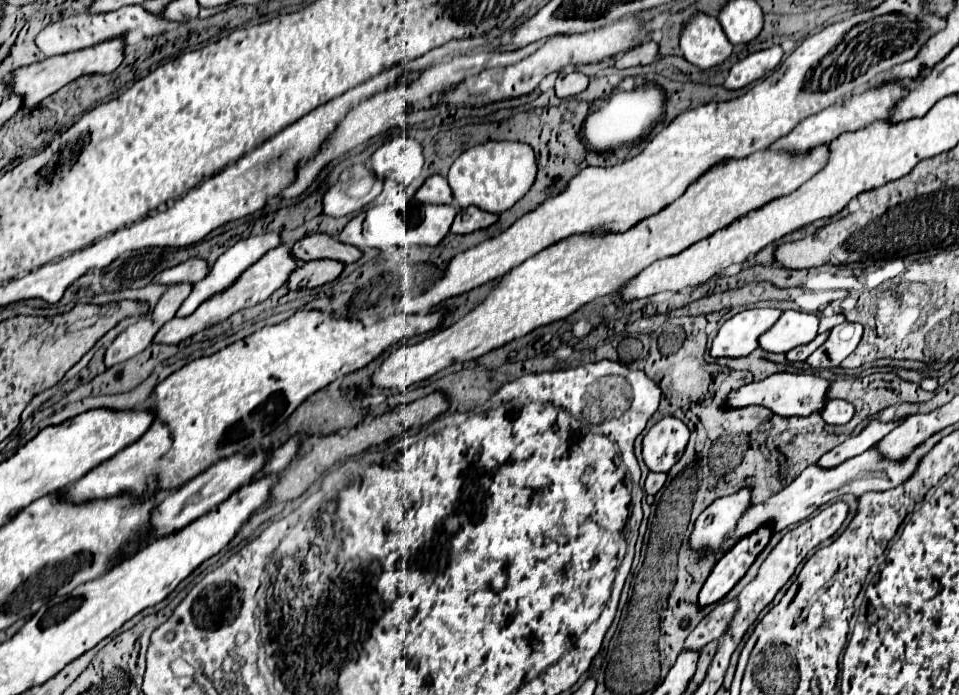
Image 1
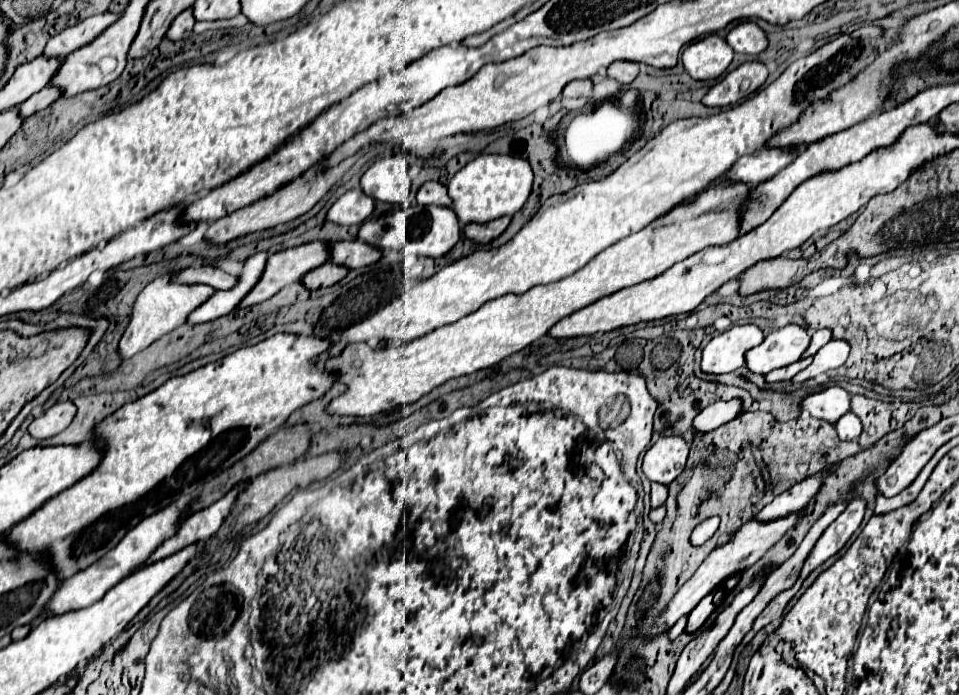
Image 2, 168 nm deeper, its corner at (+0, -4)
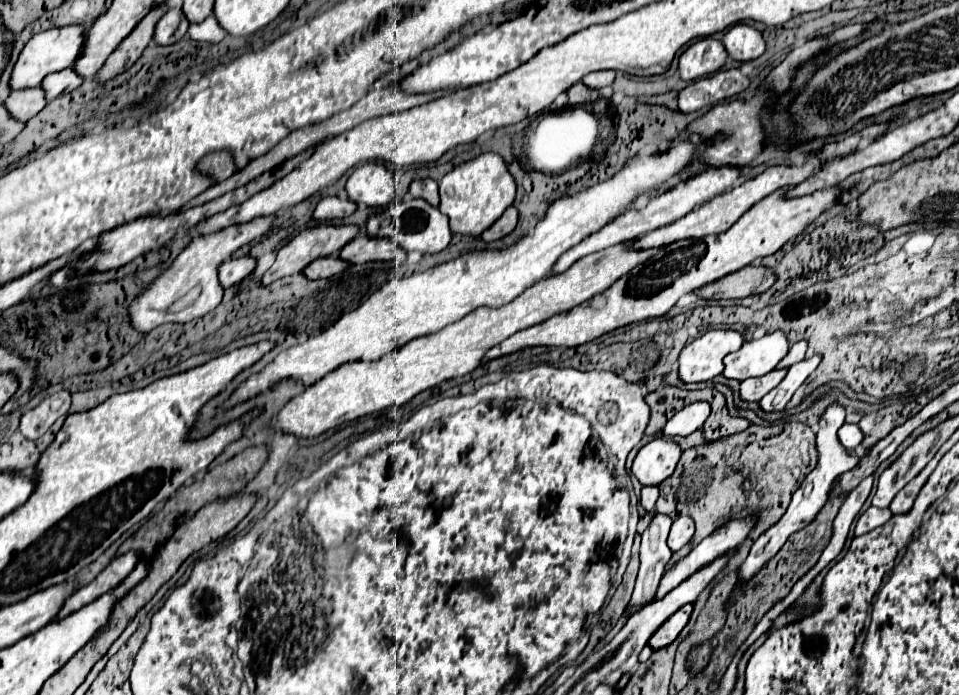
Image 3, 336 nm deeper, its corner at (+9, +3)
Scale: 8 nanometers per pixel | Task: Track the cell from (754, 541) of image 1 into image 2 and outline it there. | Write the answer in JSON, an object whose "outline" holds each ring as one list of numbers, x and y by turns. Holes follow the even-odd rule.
{"outline":[[713,594,705,596,705,598,693,608,693,612,691,612,689,618,687,618,687,626,685,626,685,632,687,632,687,634,697,632,697,630,703,626,703,622,711,616,711,612,715,610,715,602,711,602,711,600,713,600]]}

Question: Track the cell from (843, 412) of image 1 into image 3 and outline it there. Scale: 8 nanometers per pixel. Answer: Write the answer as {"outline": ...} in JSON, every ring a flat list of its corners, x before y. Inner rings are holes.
{"outline":[[844,423,844,425,838,429,838,439,840,439,840,443,842,443,846,449,858,447,860,441,862,441,862,437,864,437,864,435,862,435,860,427,854,425,854,423]]}

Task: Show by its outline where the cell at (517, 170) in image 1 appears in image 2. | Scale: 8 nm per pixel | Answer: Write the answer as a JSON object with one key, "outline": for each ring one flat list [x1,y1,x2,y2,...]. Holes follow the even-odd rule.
{"outline":[[479,154,465,164,447,184,449,198,453,200,453,212,467,224,487,224,501,216,513,216,531,194,533,172,527,160,511,154]]}

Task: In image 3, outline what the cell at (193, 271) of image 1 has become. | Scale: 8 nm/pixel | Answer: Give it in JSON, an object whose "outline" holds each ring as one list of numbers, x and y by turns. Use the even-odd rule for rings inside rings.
{"outline":[[240,257,240,259,228,259,218,267,218,277,220,285,224,289,240,283,246,275,250,275,256,267,256,259,252,257]]}

